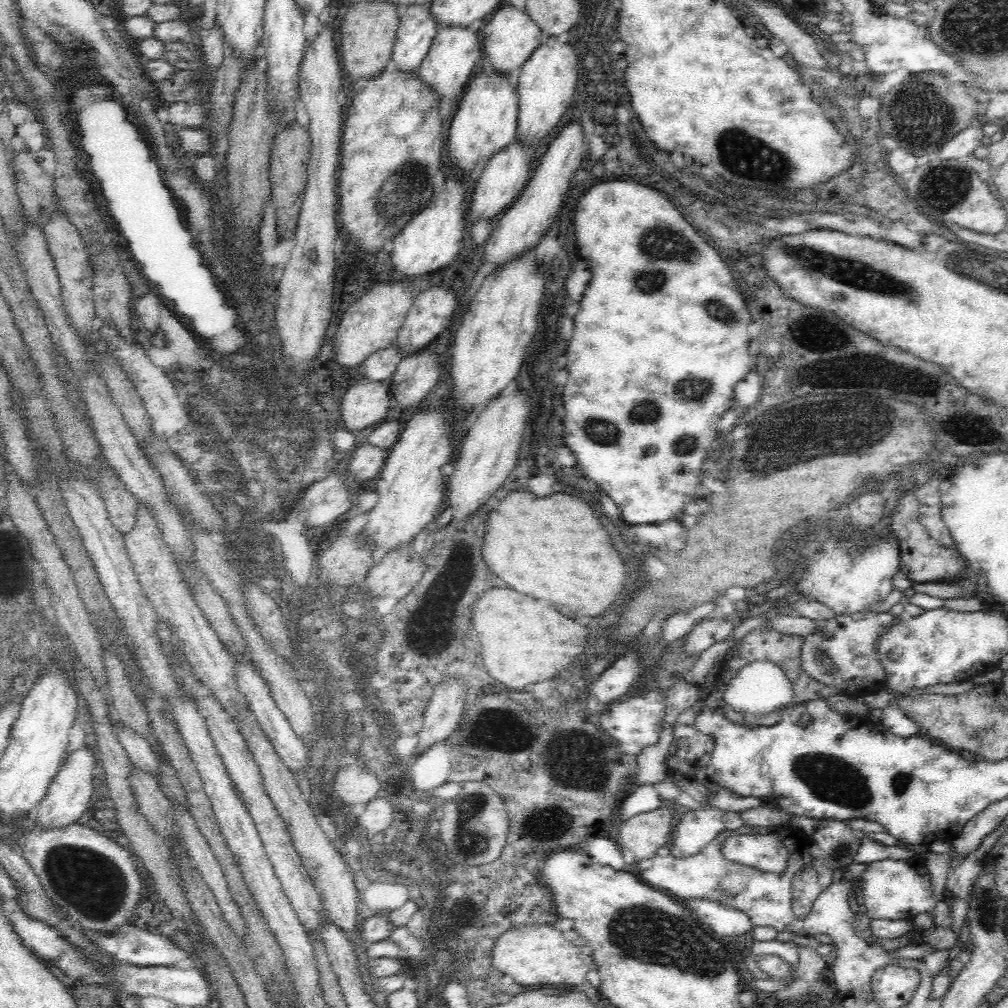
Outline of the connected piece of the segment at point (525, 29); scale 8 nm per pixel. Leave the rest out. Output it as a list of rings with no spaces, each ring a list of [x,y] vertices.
[[[502,4],[501,7],[492,14],[492,19],[481,32],[482,54],[492,68],[492,72],[499,74],[504,78],[510,78],[512,81],[520,76],[522,66],[531,60],[538,46],[545,39],[540,29],[534,24],[534,21],[526,16],[526,13],[520,13],[511,4]]]

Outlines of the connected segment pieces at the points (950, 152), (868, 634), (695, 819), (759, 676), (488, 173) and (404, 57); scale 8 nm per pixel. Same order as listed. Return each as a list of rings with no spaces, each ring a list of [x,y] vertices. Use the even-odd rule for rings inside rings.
[[[971,126],[965,128],[945,142],[939,148],[936,156],[940,160],[962,160],[964,157],[970,157],[983,144],[983,136],[982,130],[978,128]]]
[[[860,612],[850,616],[830,617],[815,621],[815,629],[802,635],[801,667],[804,672],[826,686],[833,686],[838,691],[844,692],[848,697],[862,698],[866,693],[882,687],[888,678],[886,667],[880,661],[878,642],[884,634],[890,632],[890,628],[901,618],[891,612]],[[815,648],[826,649],[832,661],[836,663],[838,672],[832,676],[826,676],[819,666],[819,652]]]
[[[706,806],[704,810],[686,812],[671,832],[668,844],[674,858],[698,856],[717,834],[750,826],[739,812],[720,811]]]
[[[768,661],[752,662],[740,668],[726,686],[723,701],[730,714],[750,714],[750,716],[766,716],[772,712],[782,714],[794,702],[794,687],[786,673]]]
[[[514,140],[510,146],[504,148],[500,154],[496,154],[486,167],[484,172],[481,172],[480,180],[477,180],[476,186],[472,189],[472,192],[468,194],[467,209],[468,214],[465,216],[467,222],[466,232],[467,240],[470,235],[471,229],[482,222],[482,220],[489,220],[493,224],[502,215],[504,215],[516,201],[525,186],[528,184],[528,171],[530,168],[532,153],[528,148],[525,148],[525,144],[521,144],[517,140]]]
[[[408,6],[399,12],[399,27],[391,57],[395,69],[403,74],[418,74],[437,34],[429,6]]]

